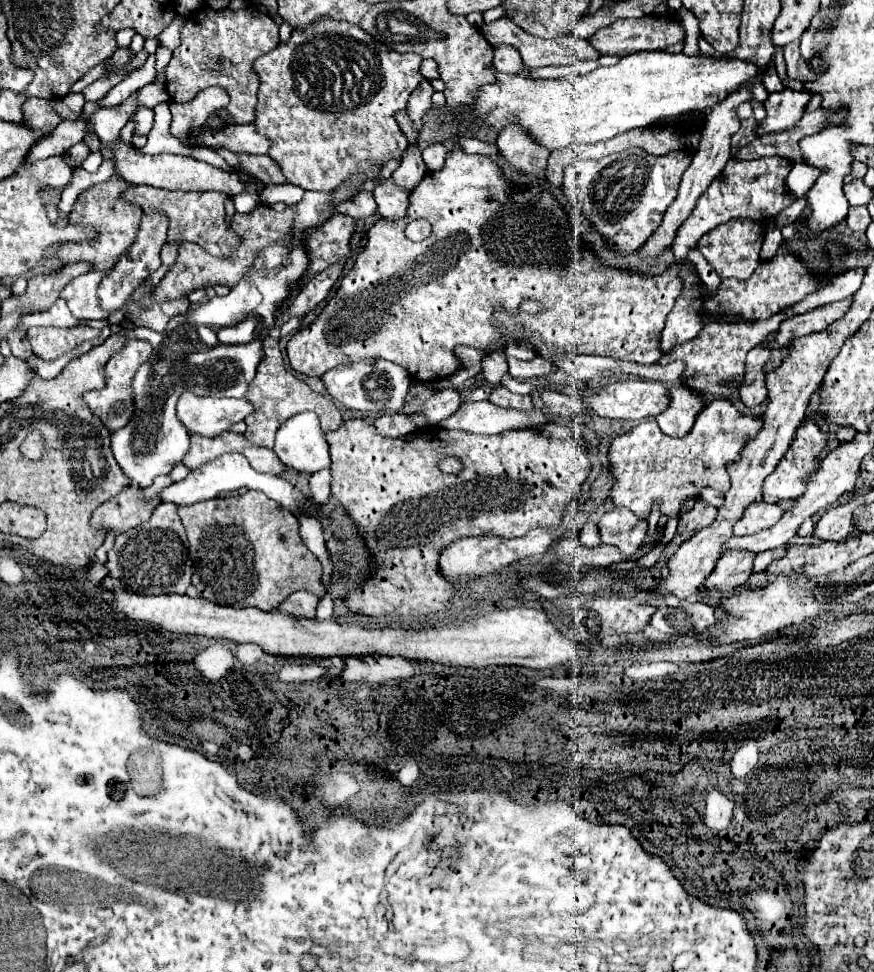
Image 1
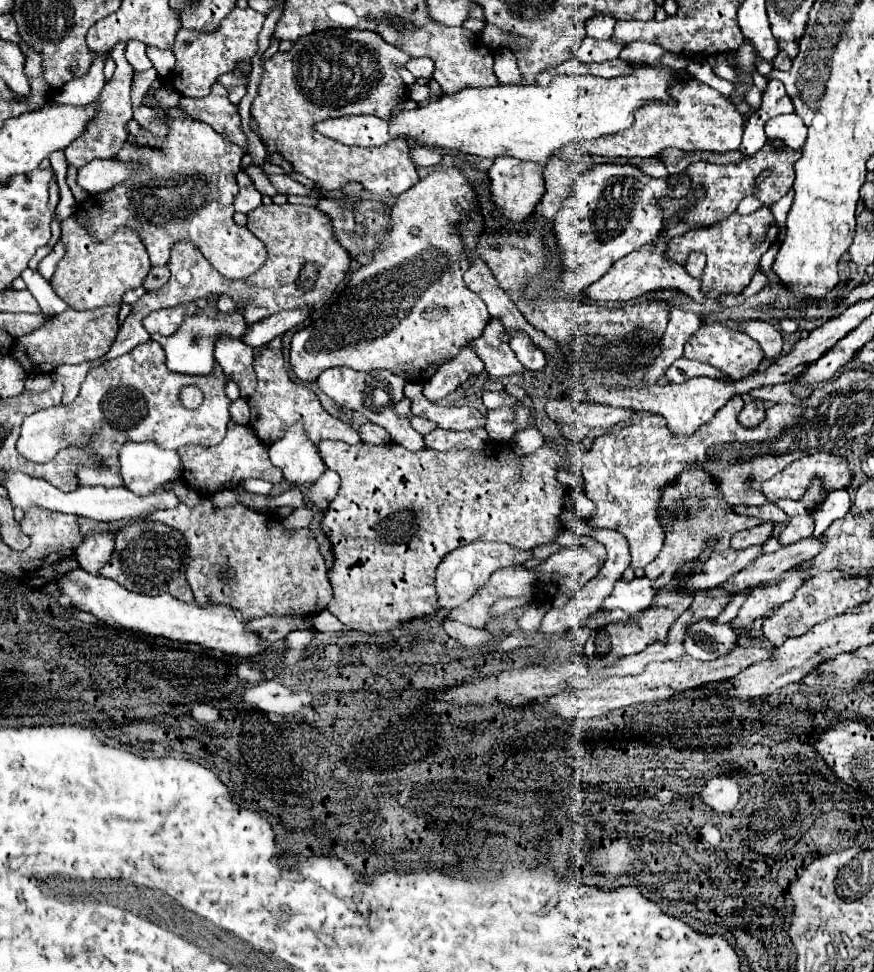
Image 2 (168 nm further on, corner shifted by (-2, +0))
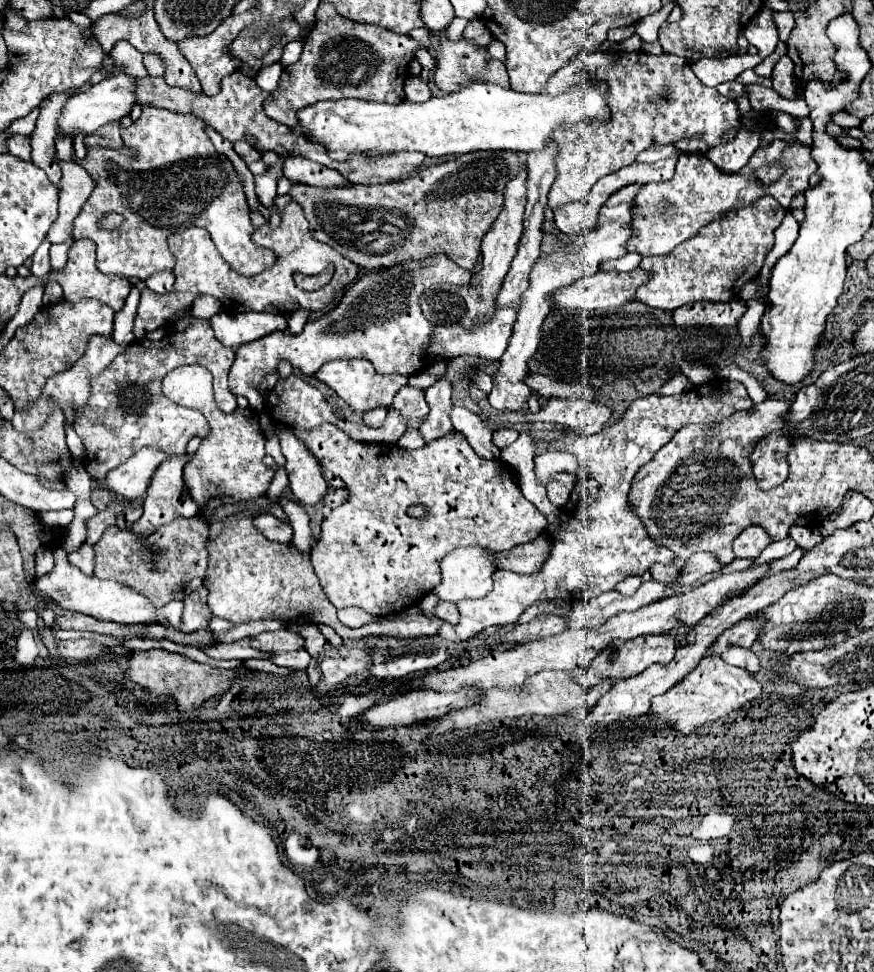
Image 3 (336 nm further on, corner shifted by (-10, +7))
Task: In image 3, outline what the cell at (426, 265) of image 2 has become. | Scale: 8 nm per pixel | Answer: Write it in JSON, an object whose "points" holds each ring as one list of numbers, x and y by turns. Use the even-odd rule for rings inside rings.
{"points":[[432,255,428,259,422,261,404,261,392,267,384,267,384,269,372,269,366,271,342,297,342,301,338,303,336,309,332,309,330,313,322,315,316,321,308,321,304,325,304,331,300,335,290,335,288,331,274,331,272,335,266,335,258,341,252,343,244,343,236,349,236,359,232,363,230,369,230,377,228,377,228,385,230,391,234,395,244,395,250,403,252,409,256,411,264,411,262,405,262,395,258,391,258,385,262,381,262,377,270,371,276,371,276,363,280,359,288,359,292,363,292,367,300,369,304,375,314,375,324,363,334,361,334,359,368,359,374,369,378,373,398,373,398,375,414,375,414,373,422,373,428,371,428,365,434,365,436,359,440,357,430,357,428,353,428,345,430,345,430,335,436,329,436,325,428,323,428,319,424,319,422,309,420,309,420,297,424,293,424,289,436,285,436,283,450,283,450,285,470,285,472,273,464,271,460,265,456,265,450,257,444,255]]}

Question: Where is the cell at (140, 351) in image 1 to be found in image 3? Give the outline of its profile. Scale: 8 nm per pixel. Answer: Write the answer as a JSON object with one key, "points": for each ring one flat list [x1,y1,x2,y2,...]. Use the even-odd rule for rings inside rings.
{"points":[[194,319,184,331,174,331,172,337,164,337,160,341,150,341,150,339,134,341,132,345,126,347,126,353,120,353,100,375,94,375,92,381,90,381,92,391,90,391,88,401,82,407,78,407,76,413,74,413,76,415,74,429,76,429,78,437,82,439,84,447,86,447,86,455,88,455,86,457,86,471,92,477,92,485,102,485,108,471,112,471,114,467,124,463,130,455,134,455,144,445,160,447,162,451,166,451,170,455,184,455,186,443,190,439,208,437,210,435,210,425,208,425,206,417,200,411,186,409,186,407,180,407,174,401,170,401,162,393,162,379,166,377,166,373,170,373,176,367,194,365,194,363,204,365,214,378,214,397,216,397,216,403,218,403,220,411,232,413,238,407,236,395,228,389,228,371,230,371,232,361,234,361,234,349,222,345,214,337,210,321,208,319]]}

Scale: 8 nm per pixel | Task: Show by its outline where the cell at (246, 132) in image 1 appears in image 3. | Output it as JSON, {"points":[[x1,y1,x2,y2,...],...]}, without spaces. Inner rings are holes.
{"points":[[144,105,140,119,134,121,130,127,122,129,122,141,124,145,120,149,94,147,94,149,88,149,88,155,84,161,78,161,74,157,74,161,86,167,86,171,94,177,96,187,92,195,88,197,88,201,84,203,78,217,74,219,72,235,74,239,88,237,96,243,98,247,96,265,102,273,126,275,130,279,146,279,156,271,172,269,176,261,172,251,168,249,166,239,168,235,180,233,194,225,208,229,224,261,240,275,254,277,276,263,276,255,270,249,254,245,252,241,254,227,250,223,250,207,246,201,244,183,238,177,232,161,214,151,214,145,206,133,206,123,202,119,158,109,152,105],[110,213,122,215,124,223,116,229,102,229,100,219]]}

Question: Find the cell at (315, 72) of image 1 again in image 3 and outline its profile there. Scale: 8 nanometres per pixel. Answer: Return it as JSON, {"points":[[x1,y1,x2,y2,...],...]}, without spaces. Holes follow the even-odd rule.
{"points":[[320,1,320,7,316,11,316,25,310,31,310,35,304,39,302,57,294,65,284,67,278,87,264,101,264,113,278,123,294,127,294,125,298,125,296,113,300,109,314,105,318,101,326,101,326,99,338,101,338,99,356,97,356,99,364,99,364,101,378,101,378,103,392,103,392,105,402,103,406,99,404,83,408,77,408,53,412,53,416,47,418,47,418,43,412,37,398,35,398,33,378,27,378,25,356,23,356,21,344,19,342,15,336,13,336,9,332,5,328,5,326,1]]}

